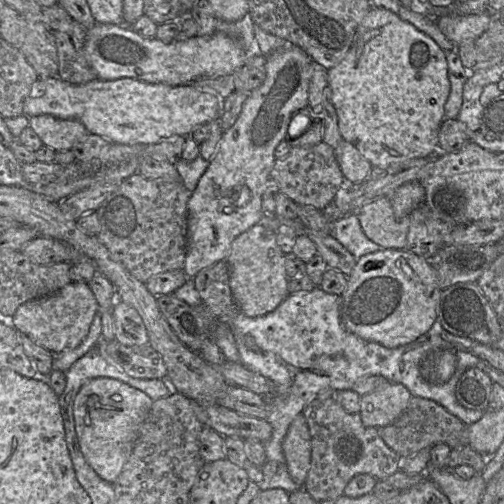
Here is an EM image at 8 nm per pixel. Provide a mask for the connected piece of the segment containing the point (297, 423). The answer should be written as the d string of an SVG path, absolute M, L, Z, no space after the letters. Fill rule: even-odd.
M303 413L298 414L289 425L282 449L291 478L304 488L311 465L311 436Z

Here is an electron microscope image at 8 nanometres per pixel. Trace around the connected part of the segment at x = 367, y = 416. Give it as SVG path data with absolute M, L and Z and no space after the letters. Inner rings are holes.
M395 382L361 396L359 414L363 424L375 428L391 425L405 410L411 397L404 385Z

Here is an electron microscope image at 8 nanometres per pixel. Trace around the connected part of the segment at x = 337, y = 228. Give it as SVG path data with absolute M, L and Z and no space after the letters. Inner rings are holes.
M356 212L330 222L330 234L338 240L356 259L381 249L363 232Z

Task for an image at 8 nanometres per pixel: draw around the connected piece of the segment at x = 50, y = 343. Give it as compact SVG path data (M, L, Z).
M73 282L51 295L22 304L11 318L11 324L37 345L56 355L70 351L83 342L97 313L100 313L100 308L90 286Z

